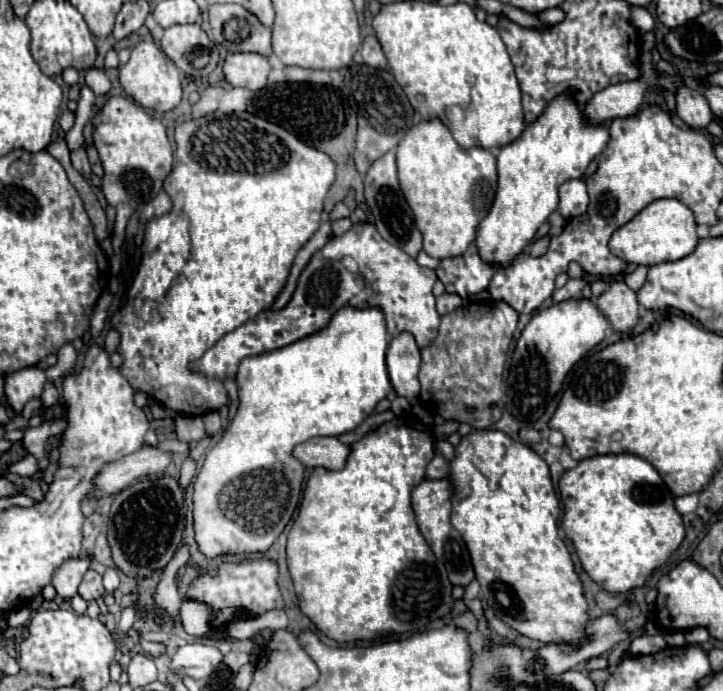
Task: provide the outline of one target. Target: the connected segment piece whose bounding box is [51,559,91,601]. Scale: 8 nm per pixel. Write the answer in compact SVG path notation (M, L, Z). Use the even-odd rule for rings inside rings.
M75 559L75 561L65 561L53 577L53 587L57 589L57 595L61 595L65 601L69 601L75 593L77 587L83 579L83 573L89 569L91 559Z

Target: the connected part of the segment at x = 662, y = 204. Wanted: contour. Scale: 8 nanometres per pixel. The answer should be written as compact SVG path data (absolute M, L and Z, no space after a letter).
M657 199L611 235L609 249L619 259L635 265L651 267L665 261L677 261L691 253L699 243L695 227L695 217L687 205L677 199Z

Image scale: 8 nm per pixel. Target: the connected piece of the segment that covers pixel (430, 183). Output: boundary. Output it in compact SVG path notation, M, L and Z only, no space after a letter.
M431 117L411 127L403 137L403 141L397 145L397 175L401 191L413 211L415 225L423 235L423 251L435 259L463 255L467 247L475 241L477 227L489 213L495 199L497 189L495 157L481 147L463 149L461 145L457 145L445 123L437 117Z

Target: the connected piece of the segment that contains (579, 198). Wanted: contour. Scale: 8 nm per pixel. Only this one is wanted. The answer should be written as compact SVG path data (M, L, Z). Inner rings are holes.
M581 179L565 181L559 187L559 207L557 207L557 211L565 219L573 219L573 217L583 215L587 211L587 205L589 205L589 195L587 195L587 187Z

